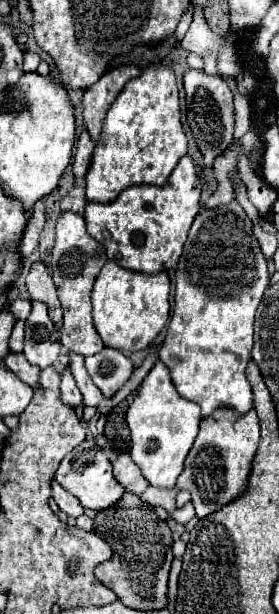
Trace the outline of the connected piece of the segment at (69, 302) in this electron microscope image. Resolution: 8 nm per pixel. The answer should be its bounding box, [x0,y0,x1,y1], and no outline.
[52,212,106,356]

